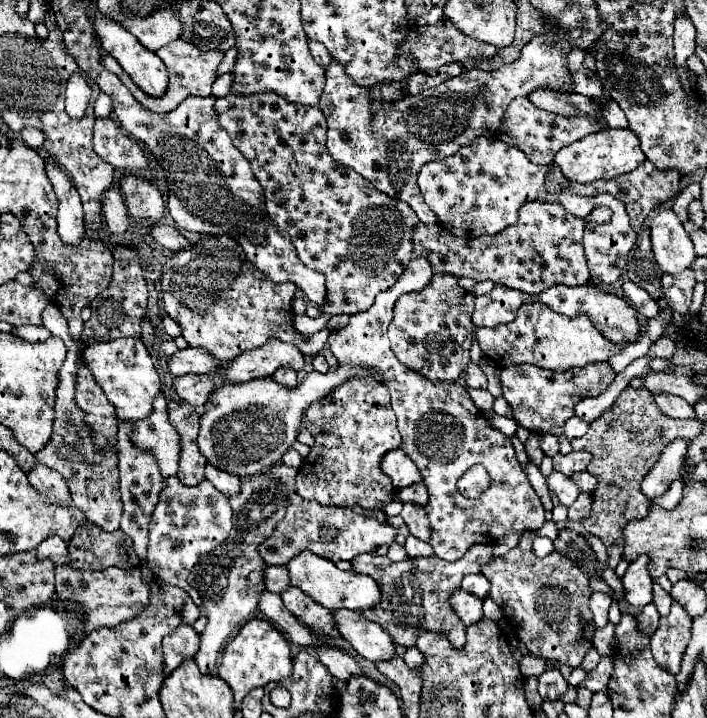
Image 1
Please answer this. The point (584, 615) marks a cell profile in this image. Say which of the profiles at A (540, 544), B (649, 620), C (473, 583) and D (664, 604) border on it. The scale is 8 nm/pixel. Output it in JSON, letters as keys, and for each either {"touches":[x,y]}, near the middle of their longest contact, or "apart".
{"A":{"touches":[534,552]},"B":"apart","C":{"touches":[488,579]},"D":"apart"}

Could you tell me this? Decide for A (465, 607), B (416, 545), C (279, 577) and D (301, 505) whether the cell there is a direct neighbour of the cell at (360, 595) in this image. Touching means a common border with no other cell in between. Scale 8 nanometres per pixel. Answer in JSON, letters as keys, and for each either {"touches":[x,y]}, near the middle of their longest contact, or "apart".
{"A":"apart","B":"apart","C":{"touches":[289,575]},"D":{"touches":[315,554]}}

